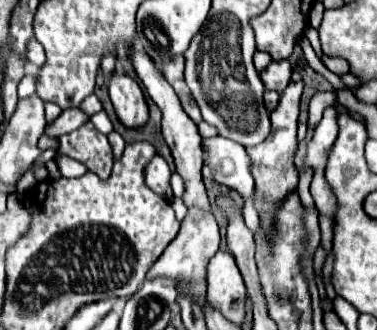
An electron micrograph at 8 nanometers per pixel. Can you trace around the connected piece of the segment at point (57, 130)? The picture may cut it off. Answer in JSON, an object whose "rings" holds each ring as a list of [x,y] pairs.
{"rings":[[[65,109],[53,123],[49,123],[45,127],[45,135],[49,137],[61,137],[63,133],[75,131],[77,127],[81,127],[89,117],[81,111],[81,109]]]}

